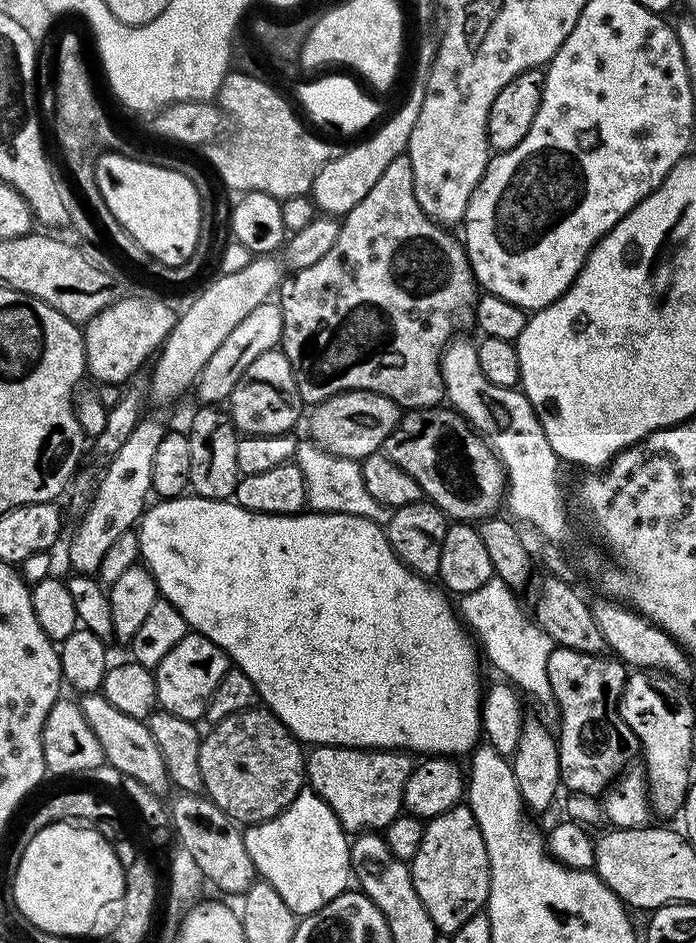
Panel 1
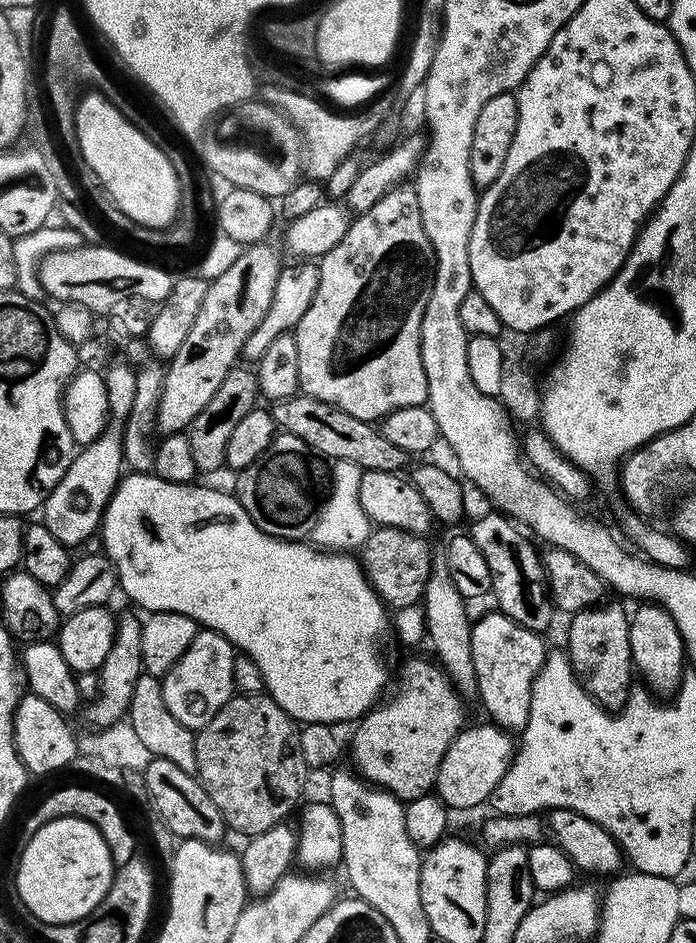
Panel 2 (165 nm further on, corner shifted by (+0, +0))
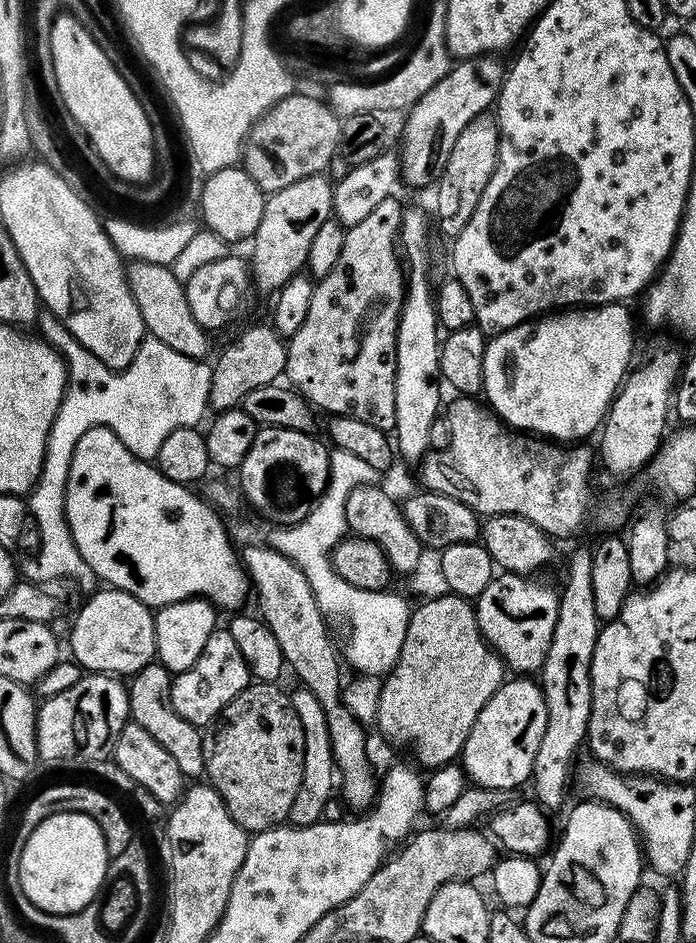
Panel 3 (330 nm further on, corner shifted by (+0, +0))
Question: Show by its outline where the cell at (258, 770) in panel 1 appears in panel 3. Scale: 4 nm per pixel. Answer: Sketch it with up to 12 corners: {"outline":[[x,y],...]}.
{"outline":[[249,683],[203,733],[204,776],[255,834],[302,783],[302,722]]}

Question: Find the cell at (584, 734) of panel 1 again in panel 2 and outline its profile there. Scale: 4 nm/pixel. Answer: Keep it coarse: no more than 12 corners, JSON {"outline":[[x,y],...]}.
{"outline":[[629,609],[571,617],[568,656],[585,692],[624,692]]}

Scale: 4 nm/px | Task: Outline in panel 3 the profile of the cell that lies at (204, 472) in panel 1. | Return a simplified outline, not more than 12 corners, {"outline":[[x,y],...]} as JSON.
{"outline":[[271,323],[248,328],[211,365],[208,407],[243,405],[288,357]]}

